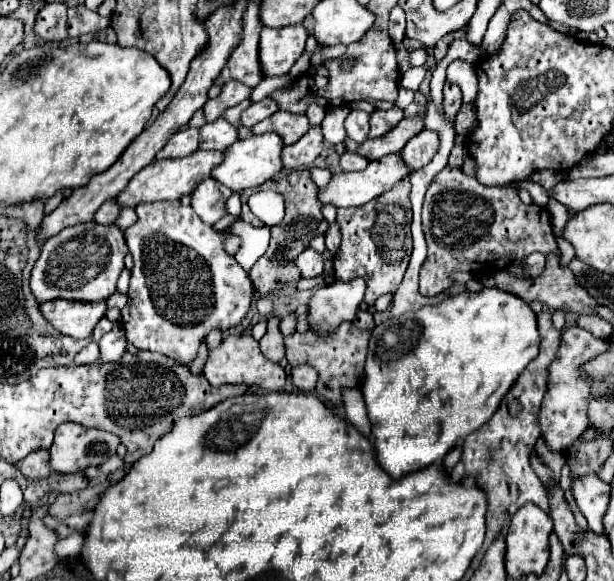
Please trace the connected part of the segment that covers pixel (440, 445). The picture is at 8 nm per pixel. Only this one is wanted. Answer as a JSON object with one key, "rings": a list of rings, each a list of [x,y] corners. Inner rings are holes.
{"rings":[[[494,286],[478,292],[464,290],[444,298],[436,306],[424,306],[420,312],[406,312],[398,318],[384,320],[370,336],[362,384],[380,466],[392,478],[400,478],[402,474],[442,462],[460,438],[478,430],[482,422],[492,418],[502,398],[538,352],[540,334],[536,312],[516,294]]]}

